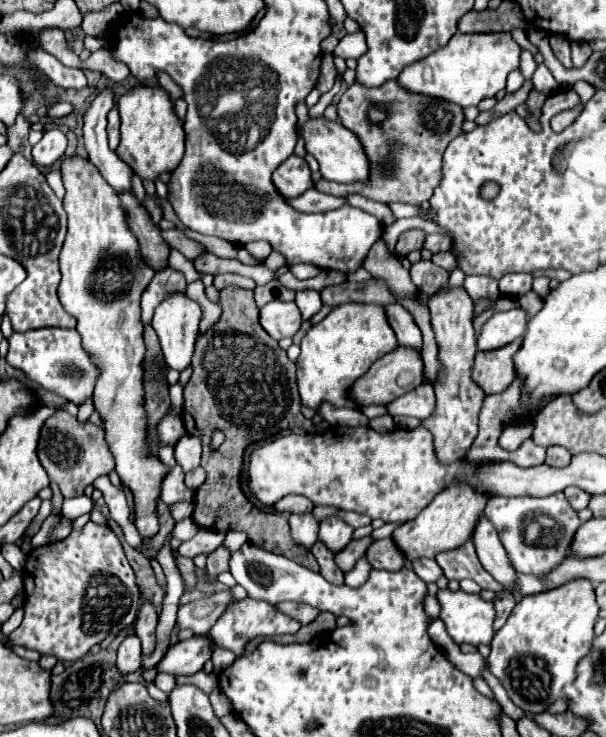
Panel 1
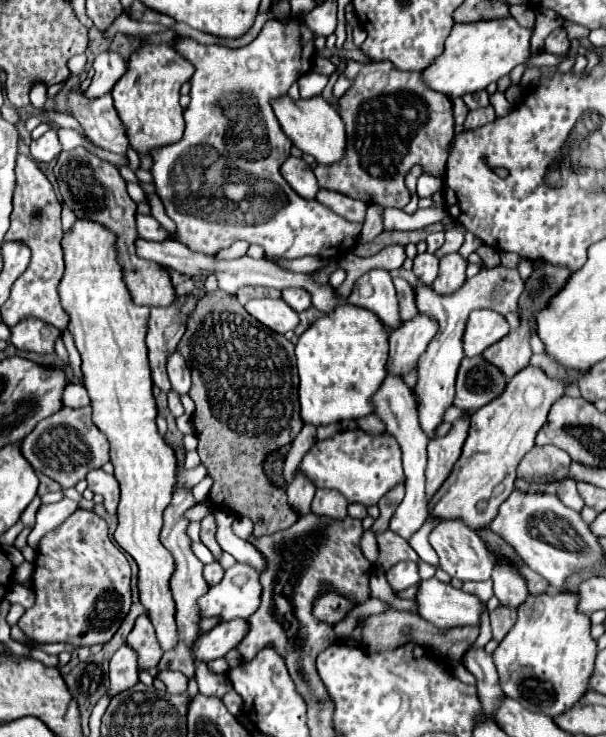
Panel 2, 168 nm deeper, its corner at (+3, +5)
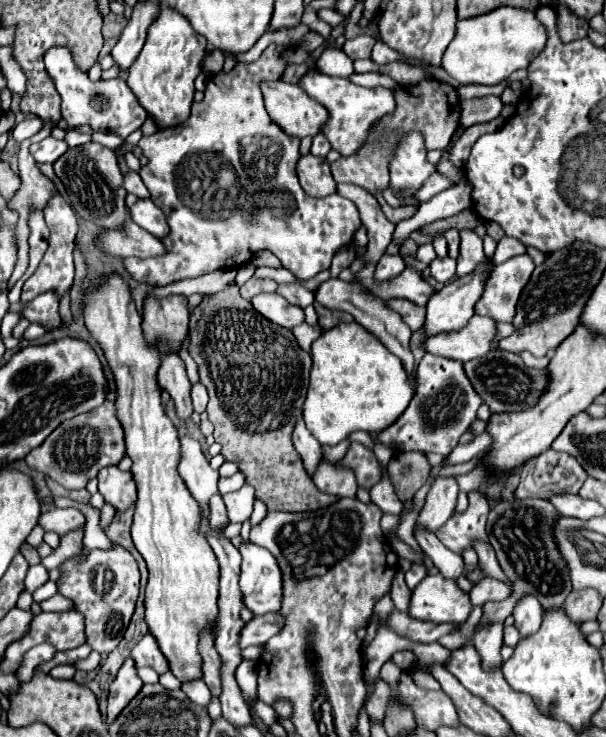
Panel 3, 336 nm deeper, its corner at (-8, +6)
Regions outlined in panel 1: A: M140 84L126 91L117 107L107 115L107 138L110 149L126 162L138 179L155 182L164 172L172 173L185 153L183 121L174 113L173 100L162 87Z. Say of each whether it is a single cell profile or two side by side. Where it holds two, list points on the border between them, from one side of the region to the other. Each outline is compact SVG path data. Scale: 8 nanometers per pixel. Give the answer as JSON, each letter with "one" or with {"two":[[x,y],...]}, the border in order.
{"A":{"two":[[116,107],[120,121],[120,137],[115,150]]}}

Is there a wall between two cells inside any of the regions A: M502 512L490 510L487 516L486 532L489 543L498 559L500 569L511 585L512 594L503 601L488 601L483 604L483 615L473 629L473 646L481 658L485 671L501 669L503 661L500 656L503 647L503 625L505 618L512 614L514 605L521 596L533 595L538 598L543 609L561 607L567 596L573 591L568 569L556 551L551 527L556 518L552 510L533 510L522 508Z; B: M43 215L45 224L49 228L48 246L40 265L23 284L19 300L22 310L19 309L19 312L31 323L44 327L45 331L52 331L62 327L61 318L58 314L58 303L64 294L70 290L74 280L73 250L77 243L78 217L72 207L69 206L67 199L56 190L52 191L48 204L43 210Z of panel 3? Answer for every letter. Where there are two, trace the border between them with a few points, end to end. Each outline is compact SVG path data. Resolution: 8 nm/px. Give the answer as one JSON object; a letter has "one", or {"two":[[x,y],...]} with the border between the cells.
{"A":{"two":[[501,623],[486,624],[474,633]]},"B":{"two":[[58,300],[51,291],[46,291],[21,304]]}}

